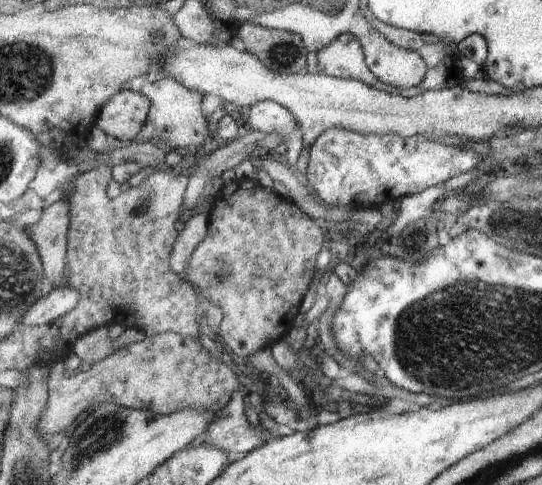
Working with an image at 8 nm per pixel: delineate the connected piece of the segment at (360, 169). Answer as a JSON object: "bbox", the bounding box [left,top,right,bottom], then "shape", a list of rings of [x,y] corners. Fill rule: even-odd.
{"bbox":[305,128,479,210],"shape":[[[327,128],[313,142],[308,154],[305,180],[308,189],[327,207],[375,210],[389,200],[418,196],[426,188],[444,184],[449,178],[471,170],[479,154],[469,148],[443,145],[428,136],[401,138],[394,134],[355,134]]]}

